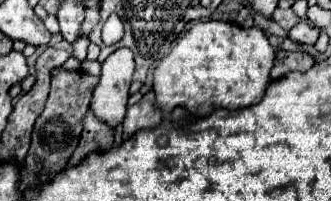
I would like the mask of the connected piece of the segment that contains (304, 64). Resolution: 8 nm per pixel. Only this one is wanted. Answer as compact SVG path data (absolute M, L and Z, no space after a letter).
M278 51L270 79L280 79L290 71L308 71L314 65L314 57L308 53L288 53L288 51Z

